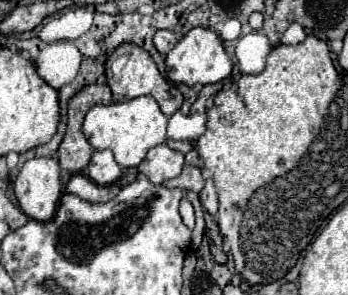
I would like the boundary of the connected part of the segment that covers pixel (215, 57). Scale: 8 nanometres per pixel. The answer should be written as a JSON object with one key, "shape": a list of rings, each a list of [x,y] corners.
{"shape":[[[206,27],[190,29],[186,33],[186,37],[166,55],[164,63],[166,63],[166,77],[172,83],[184,83],[188,87],[192,87],[196,83],[200,83],[200,85],[218,83],[224,77],[228,77],[232,71],[232,59],[226,55],[220,35]]]}

